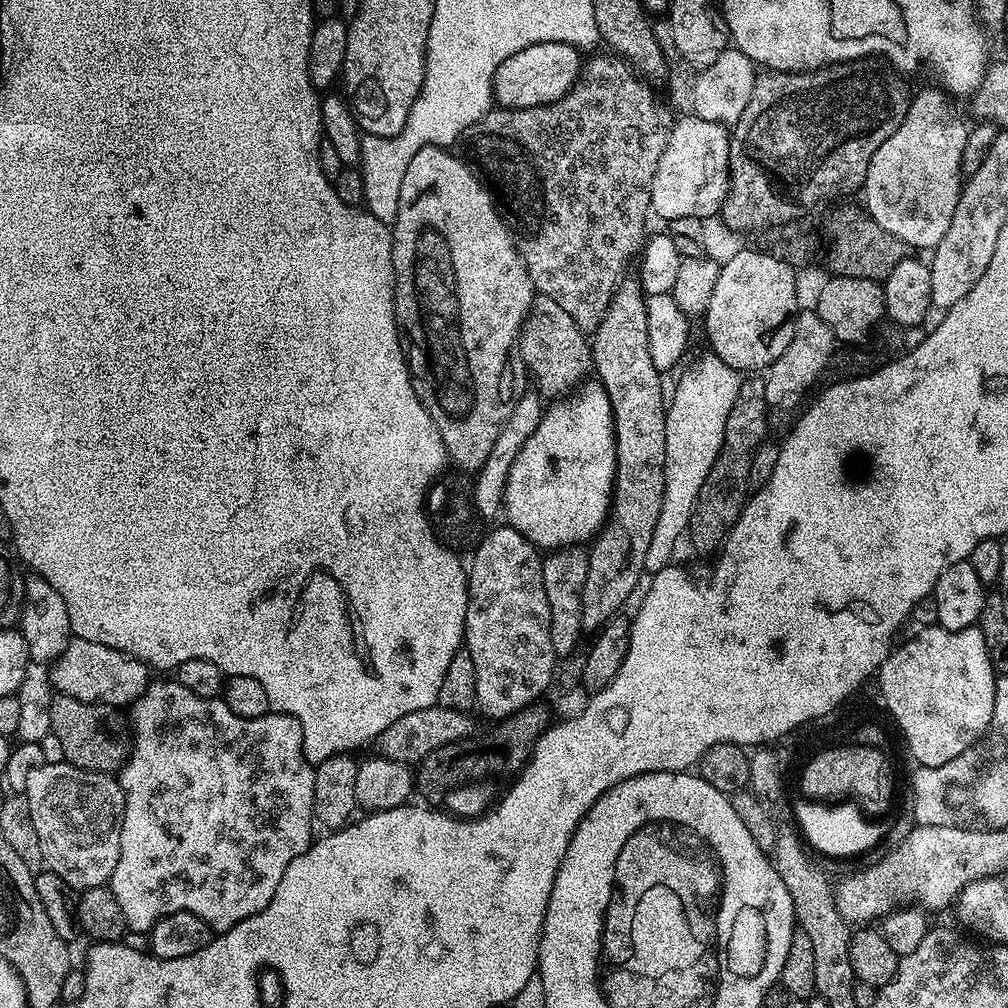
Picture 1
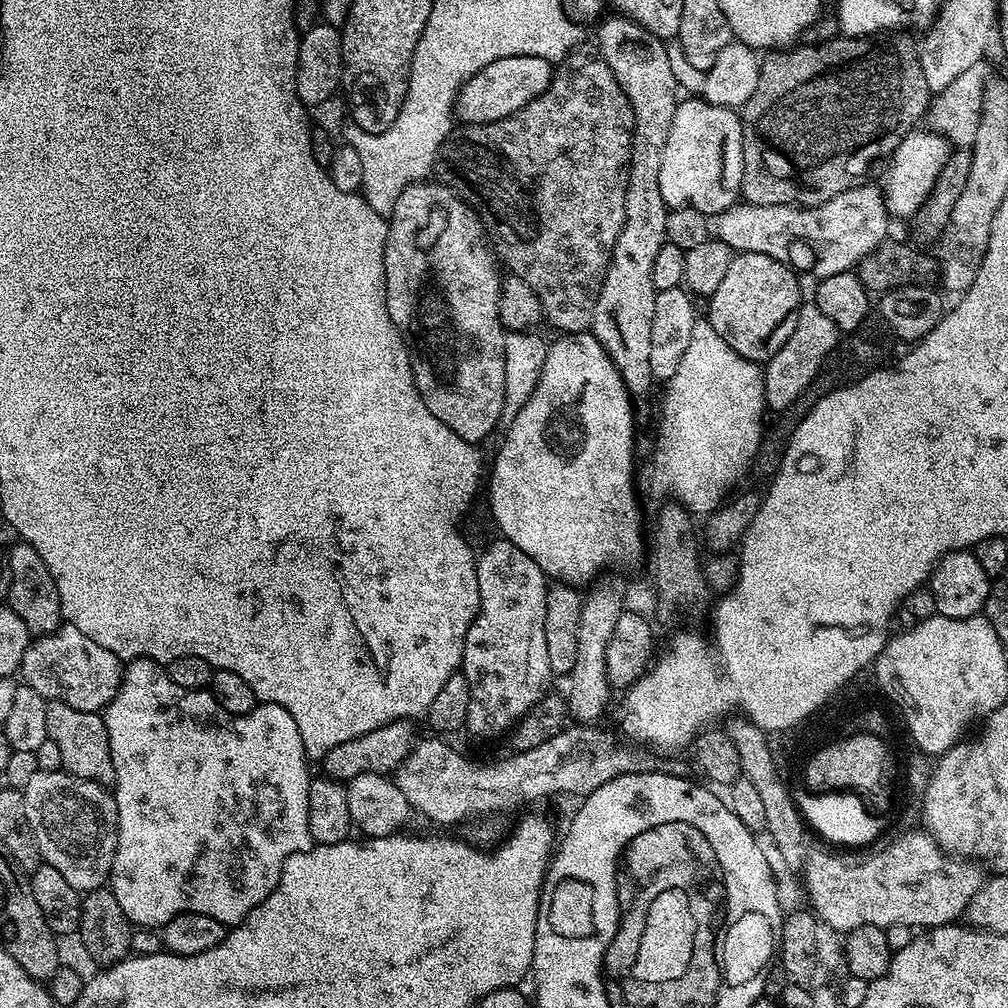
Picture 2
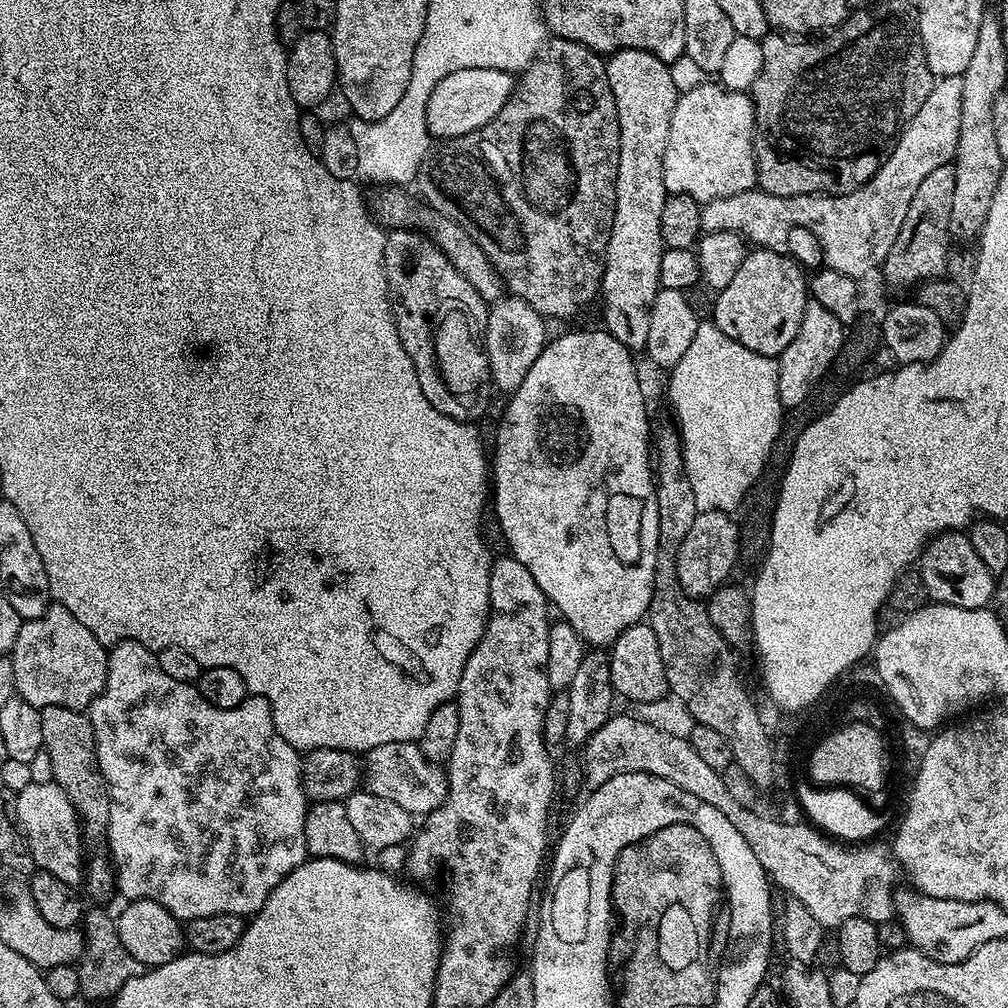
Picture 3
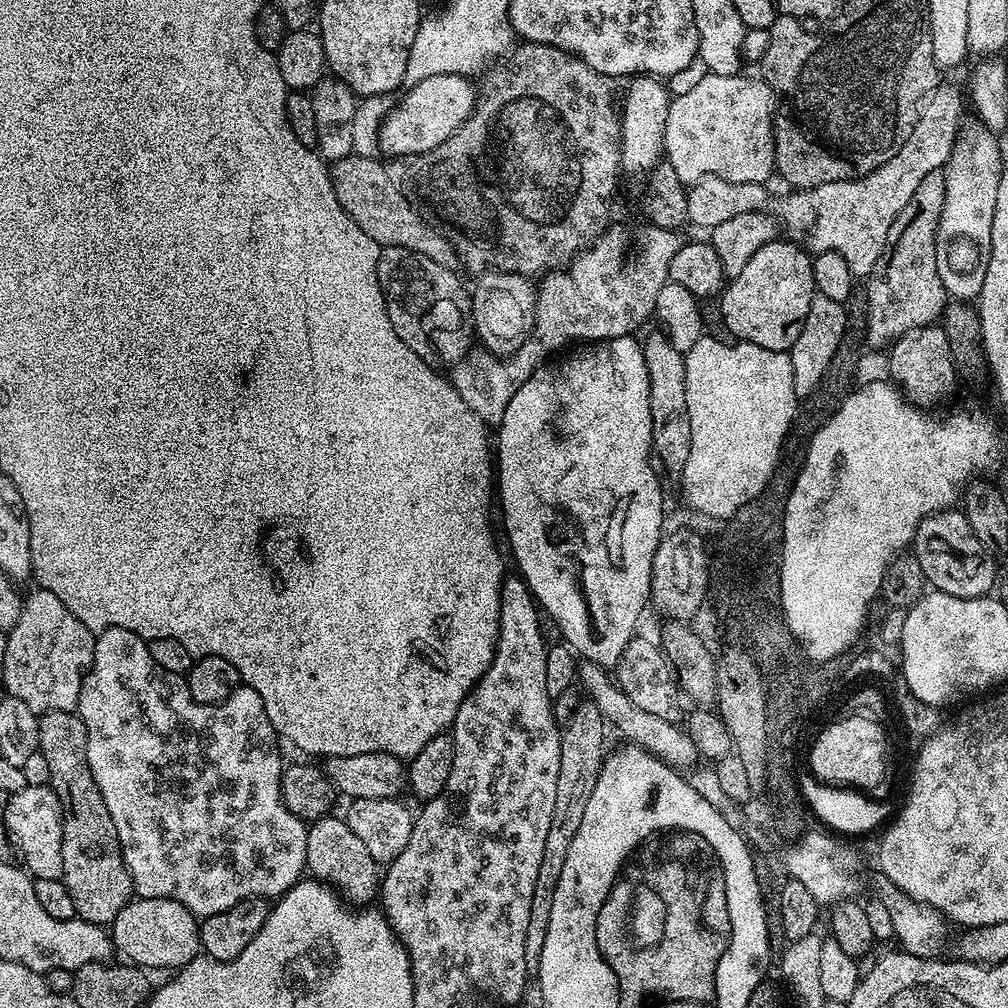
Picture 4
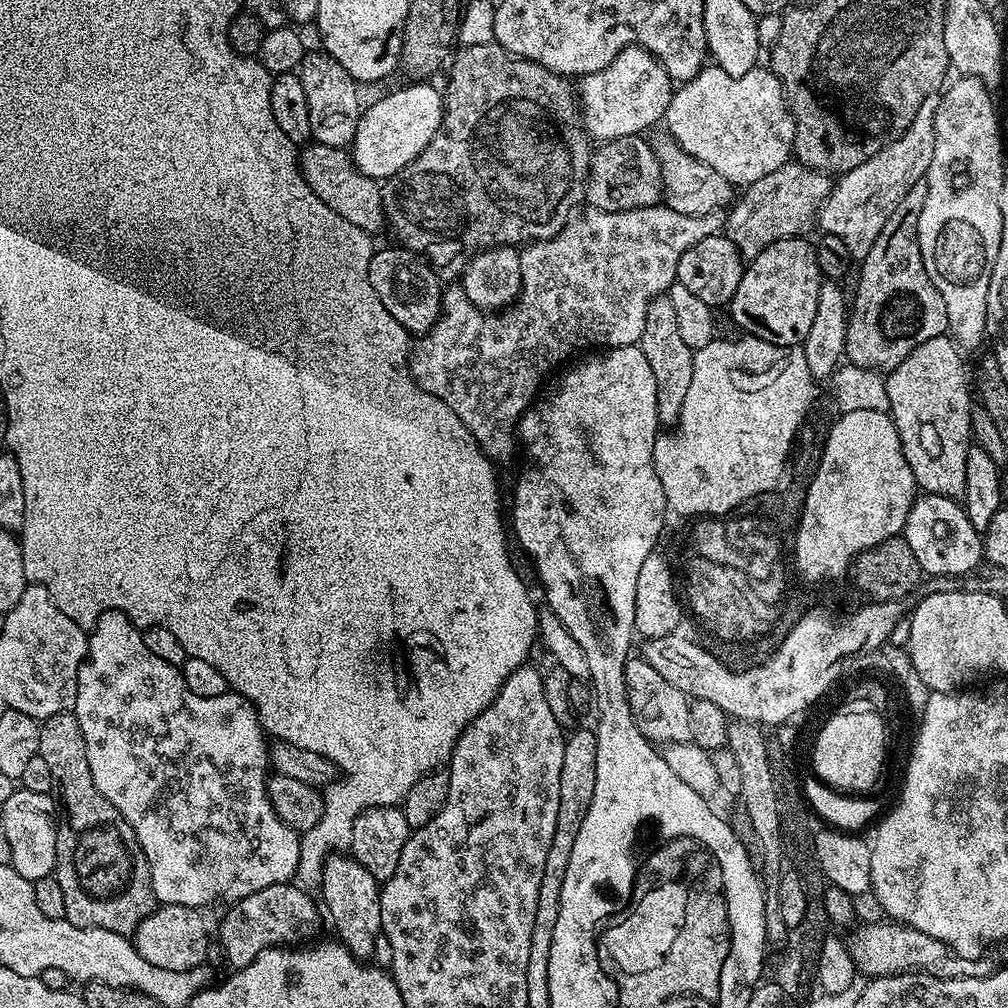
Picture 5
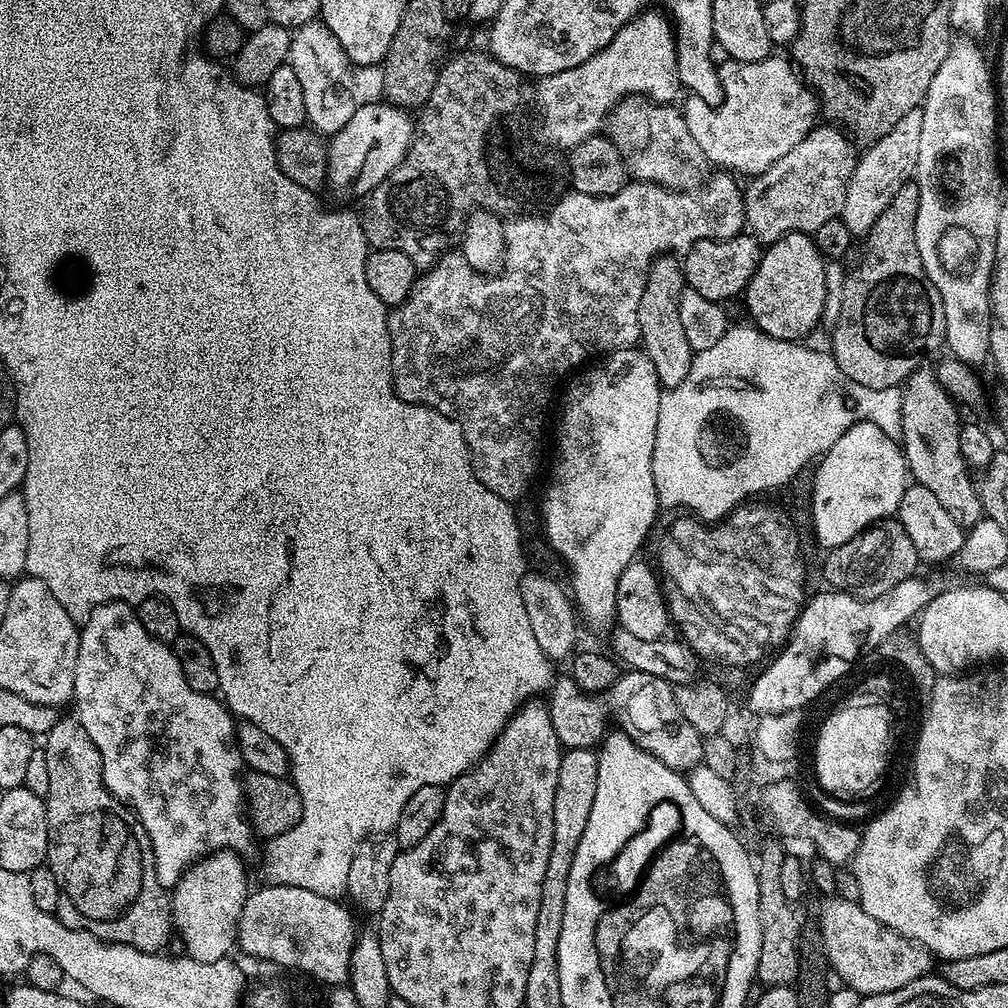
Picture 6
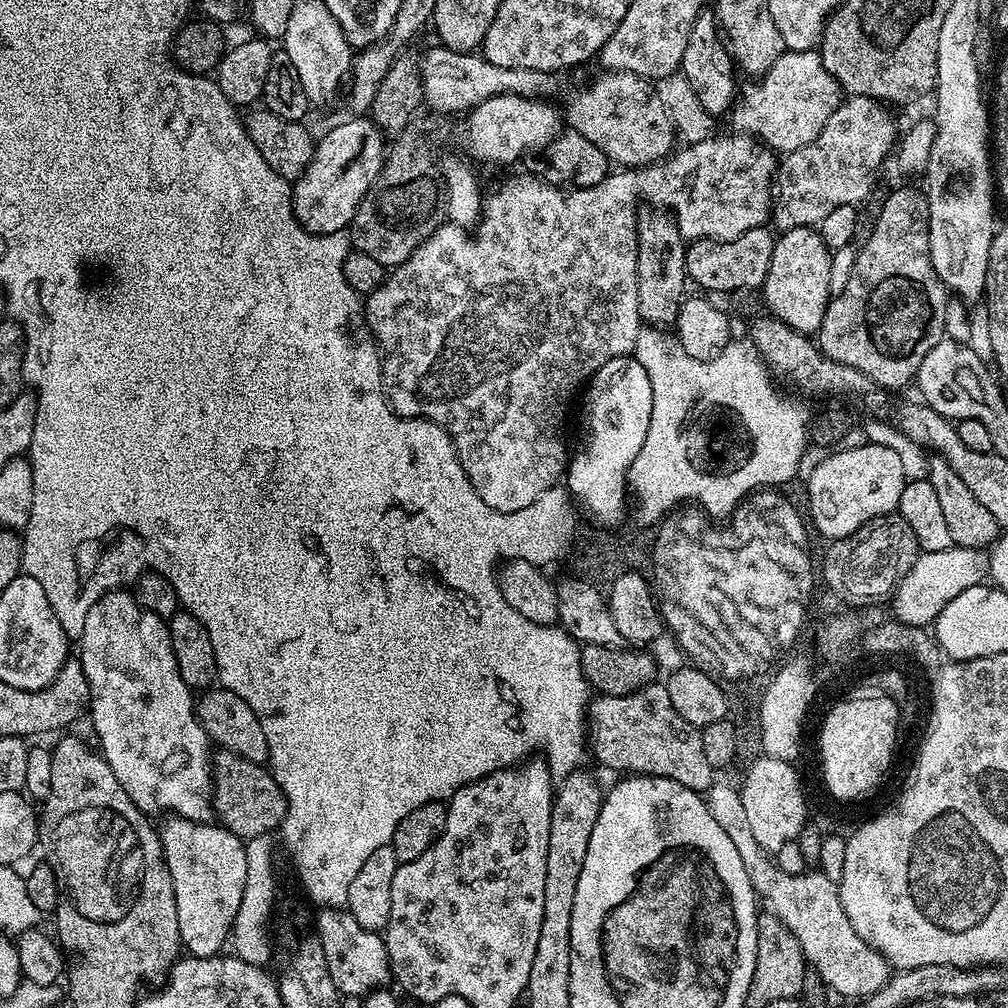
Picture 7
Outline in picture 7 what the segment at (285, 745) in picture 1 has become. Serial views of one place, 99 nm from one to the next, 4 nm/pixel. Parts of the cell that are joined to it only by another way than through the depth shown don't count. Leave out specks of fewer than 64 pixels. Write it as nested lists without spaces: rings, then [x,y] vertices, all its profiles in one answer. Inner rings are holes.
[[[131,591],[107,592],[102,599],[94,602],[94,606],[90,606],[90,610],[86,614],[86,626],[82,626],[82,634],[78,637],[78,644],[80,644],[78,659],[88,683],[86,712],[89,717],[92,715],[92,728],[96,731],[97,740],[95,743],[98,745],[100,755],[110,766],[110,770],[114,770],[114,778],[118,778],[118,782],[124,787],[126,794],[134,802],[134,806],[138,806],[140,811],[145,814],[164,812],[163,814],[181,816],[200,824],[209,823],[214,816],[212,811],[212,757],[214,752],[210,747],[208,732],[201,726],[200,719],[196,717],[196,700],[193,689],[188,688],[186,682],[182,682],[178,664],[175,662],[174,650],[171,649],[169,621],[162,619],[161,616],[150,610],[146,610],[137,602]]]

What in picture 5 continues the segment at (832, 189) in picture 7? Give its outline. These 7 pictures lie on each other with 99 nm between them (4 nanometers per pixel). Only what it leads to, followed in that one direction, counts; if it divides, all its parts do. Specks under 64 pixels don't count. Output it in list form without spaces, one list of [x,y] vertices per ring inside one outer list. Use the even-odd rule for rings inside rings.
[[[789,162],[778,166],[766,174],[766,178],[758,178],[758,182],[747,185],[744,192],[727,209],[726,234],[734,246],[738,246],[745,261],[752,260],[766,246],[791,236],[803,237],[808,227],[817,223],[820,207],[832,193],[834,180],[827,172],[819,172],[799,162]]]

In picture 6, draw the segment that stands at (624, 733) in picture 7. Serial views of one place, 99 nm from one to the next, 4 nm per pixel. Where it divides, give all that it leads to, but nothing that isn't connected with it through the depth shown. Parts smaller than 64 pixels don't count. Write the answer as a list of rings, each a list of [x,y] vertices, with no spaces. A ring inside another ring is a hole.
[[[625,671],[623,674],[617,675],[614,683],[605,692],[599,694],[584,692],[574,682],[571,674],[557,675],[552,681],[552,687],[546,693],[546,703],[550,714],[550,722],[554,726],[554,734],[558,734],[561,745],[565,749],[595,749],[609,731],[608,720],[613,720],[616,723],[613,725],[619,731],[625,732],[642,750],[646,750],[651,756],[658,758],[658,762],[670,766],[678,773],[687,774],[703,761],[704,737],[698,734],[698,730],[694,730],[694,726],[690,726],[690,722],[686,722],[682,710],[678,710],[673,685],[662,678],[654,678],[654,674]]]

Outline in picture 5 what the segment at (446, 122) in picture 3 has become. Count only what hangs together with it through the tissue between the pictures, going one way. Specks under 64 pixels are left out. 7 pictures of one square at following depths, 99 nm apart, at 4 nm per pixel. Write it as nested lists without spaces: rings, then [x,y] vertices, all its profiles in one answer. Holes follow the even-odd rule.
[[[408,82],[405,88],[396,88],[381,100],[361,111],[357,132],[350,145],[352,161],[370,178],[383,182],[398,174],[410,162],[430,146],[440,123],[444,120],[444,98],[439,87],[431,88],[428,82]]]

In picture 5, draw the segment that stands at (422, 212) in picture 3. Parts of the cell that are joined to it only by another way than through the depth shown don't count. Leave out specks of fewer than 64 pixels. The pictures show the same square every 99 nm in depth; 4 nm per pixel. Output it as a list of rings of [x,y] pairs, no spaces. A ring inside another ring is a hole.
[[[310,142],[299,151],[298,163],[300,173],[306,178],[310,190],[331,212],[346,218],[346,222],[354,222],[354,226],[369,234],[376,234],[380,227],[385,227],[384,194],[381,185],[374,178],[362,174],[362,170],[358,170],[345,147]]]

